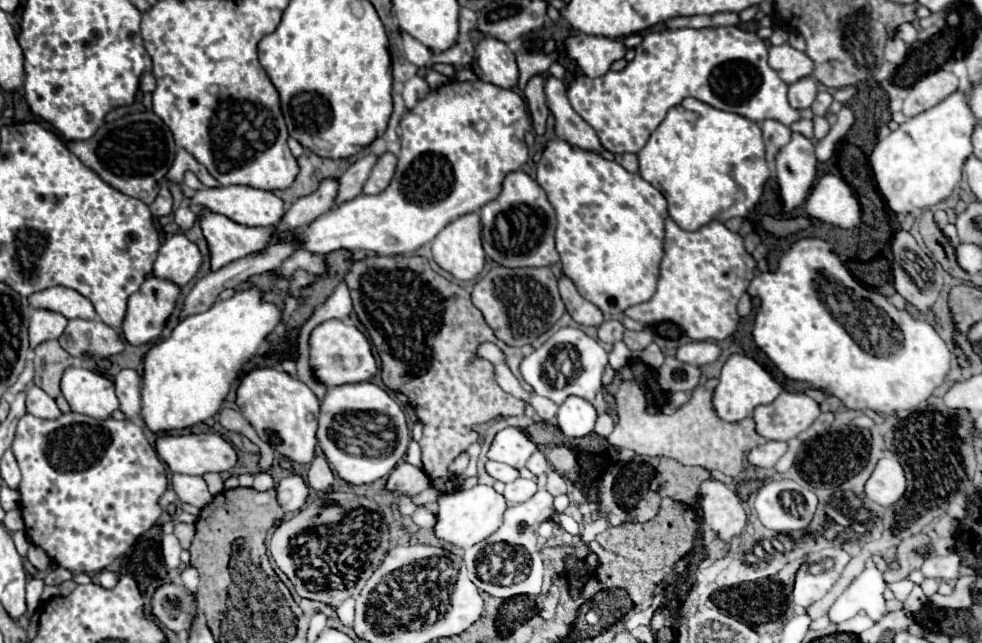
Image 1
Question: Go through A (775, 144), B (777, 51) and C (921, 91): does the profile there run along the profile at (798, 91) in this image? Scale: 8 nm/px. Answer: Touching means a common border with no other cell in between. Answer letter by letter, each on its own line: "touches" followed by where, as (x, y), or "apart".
A: apart
B: touches (798, 79)
C: apart

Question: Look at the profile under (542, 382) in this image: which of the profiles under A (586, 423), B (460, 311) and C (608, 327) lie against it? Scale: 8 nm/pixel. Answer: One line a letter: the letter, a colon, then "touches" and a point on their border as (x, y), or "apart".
A: touches (576, 396)
B: touches (520, 371)
C: touches (599, 340)

